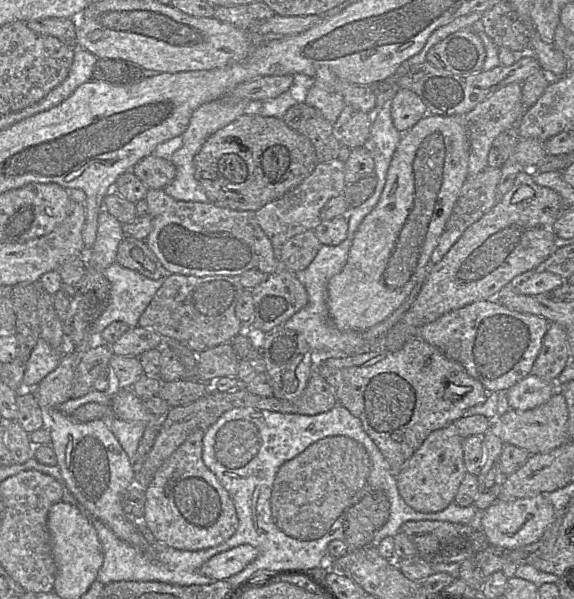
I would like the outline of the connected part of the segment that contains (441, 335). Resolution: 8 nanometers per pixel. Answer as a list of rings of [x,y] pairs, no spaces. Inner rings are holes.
[[[495,300],[476,301],[450,311],[435,321],[417,329],[415,338],[426,341],[441,351],[447,358],[460,363],[467,374],[482,383],[487,391],[507,391],[510,387],[531,374],[539,355],[542,340],[550,322],[533,314],[509,310]]]

